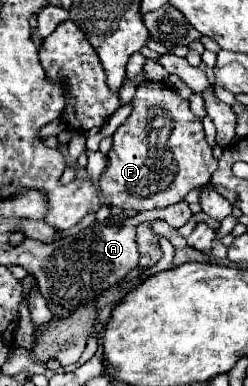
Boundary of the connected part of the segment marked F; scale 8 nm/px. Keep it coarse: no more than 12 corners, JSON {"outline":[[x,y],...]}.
{"outline":[[146,80],[112,136],[100,192],[172,206],[218,162],[202,118]]}

